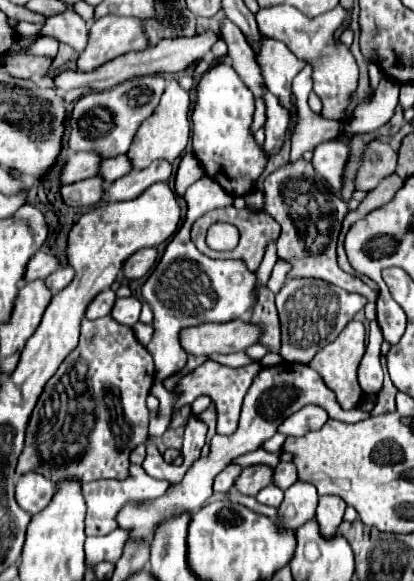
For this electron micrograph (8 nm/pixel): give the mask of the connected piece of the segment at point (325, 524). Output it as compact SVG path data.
M320 496L316 520L320 522L320 530L324 536L336 534L336 528L344 516L344 508L346 508L344 500L340 500L336 496Z

